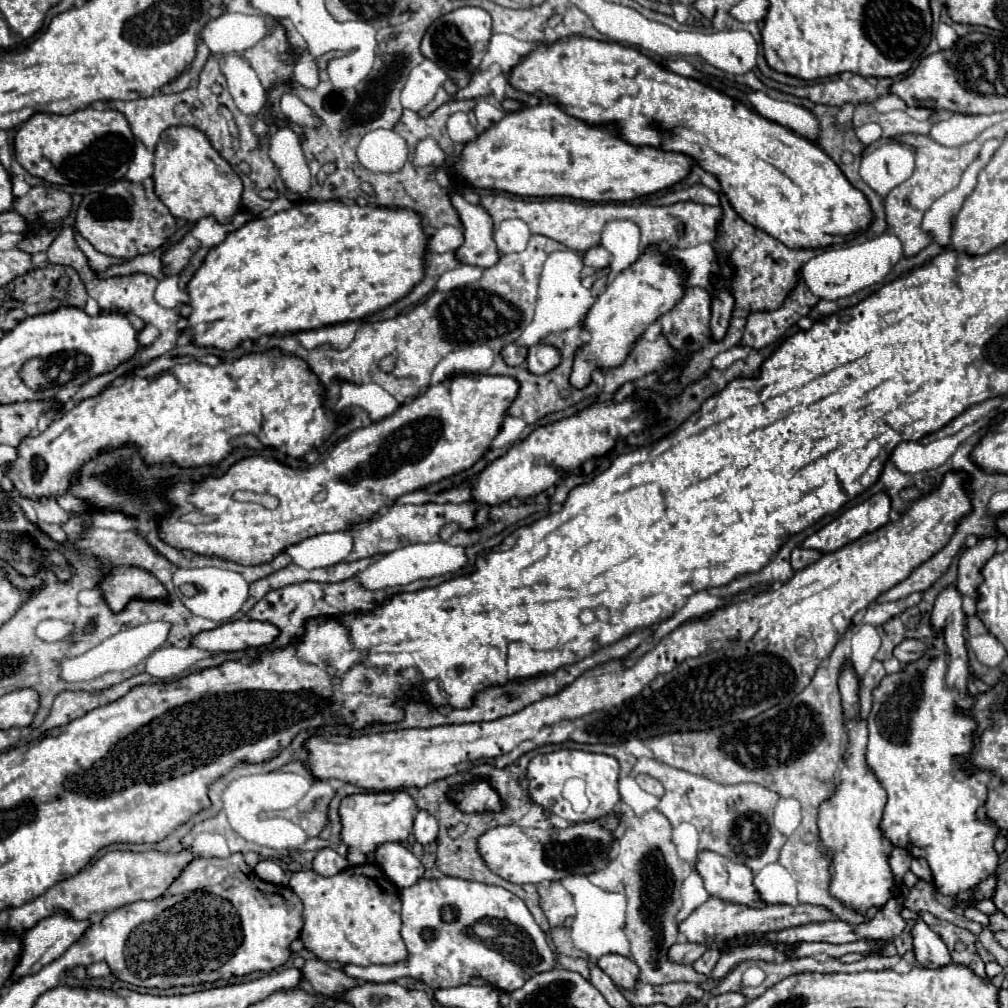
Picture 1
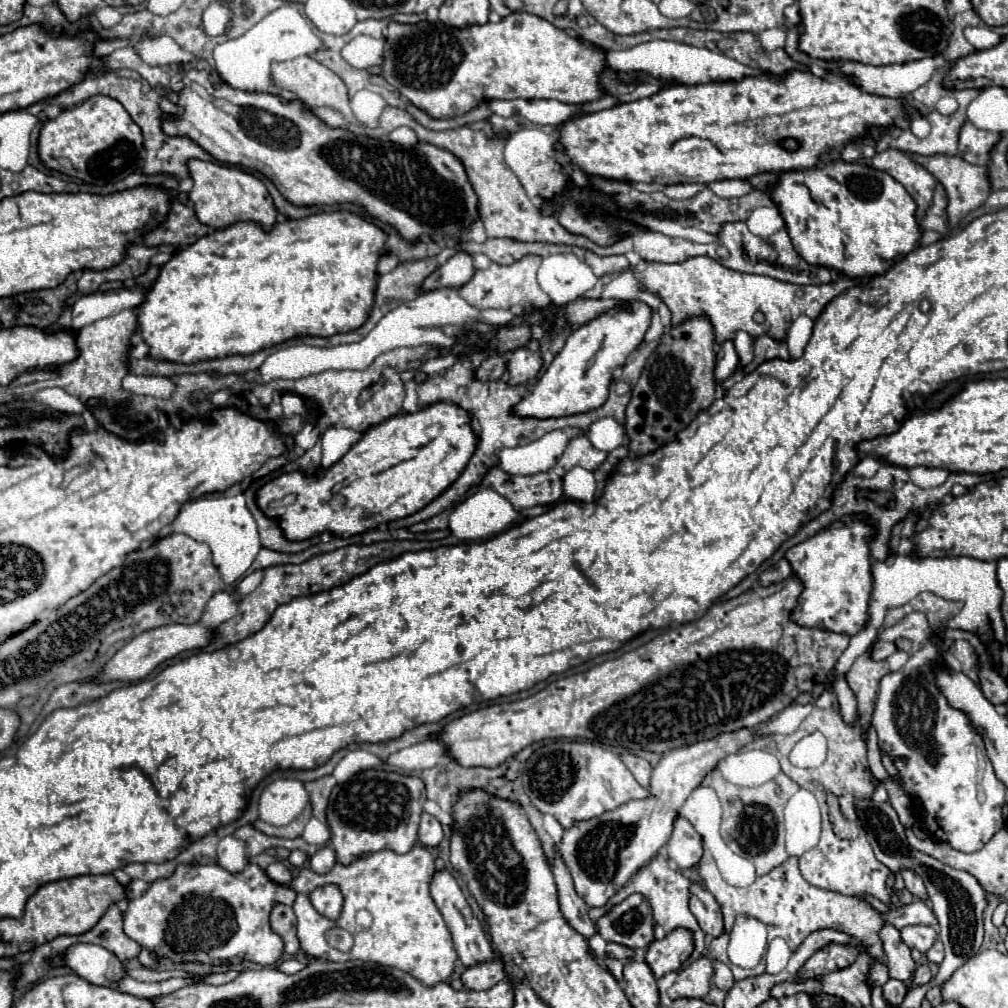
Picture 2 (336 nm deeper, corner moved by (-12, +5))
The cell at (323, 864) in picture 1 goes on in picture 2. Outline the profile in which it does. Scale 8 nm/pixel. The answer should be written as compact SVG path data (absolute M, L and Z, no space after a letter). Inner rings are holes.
M322 847L322 849L318 849L318 851L310 857L310 869L312 869L314 873L324 875L324 873L328 873L334 865L336 865L336 853L334 853L332 847Z

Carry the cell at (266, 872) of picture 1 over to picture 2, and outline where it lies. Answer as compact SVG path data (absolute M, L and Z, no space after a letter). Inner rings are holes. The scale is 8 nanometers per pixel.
M276 861L276 863L268 865L266 875L268 875L274 883L280 883L280 885L288 885L288 883L290 883L290 879L292 879L290 869L288 869L282 861Z

